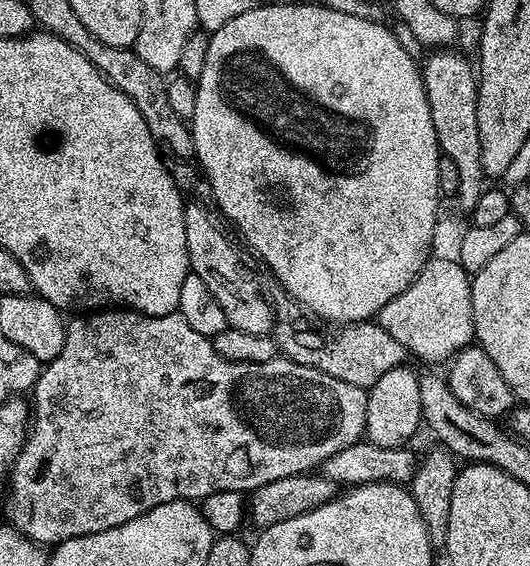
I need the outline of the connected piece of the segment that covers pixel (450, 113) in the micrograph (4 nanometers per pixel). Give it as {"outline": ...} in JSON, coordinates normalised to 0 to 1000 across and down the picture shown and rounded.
{"outline":[[[826,87],[794,113],[796,148],[808,171],[808,193],[815,200],[815,221],[823,228],[826,265],[840,279],[860,292],[864,307],[864,334],[860,350],[874,366],[874,375],[885,376],[906,355],[906,341],[919,334],[921,313],[913,306],[913,290],[906,286],[906,221],[898,214],[902,191],[902,134],[896,120],[872,97],[862,97],[857,87]]]}

